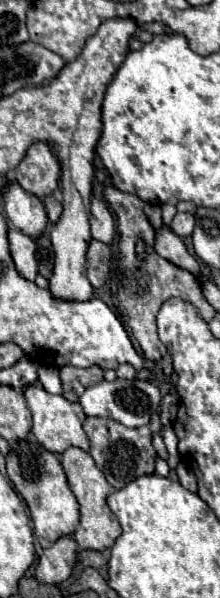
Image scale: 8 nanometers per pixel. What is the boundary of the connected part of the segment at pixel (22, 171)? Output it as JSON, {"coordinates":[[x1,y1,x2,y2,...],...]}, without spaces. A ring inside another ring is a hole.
{"coordinates":[[45,142,33,144,17,166,17,182,37,198,49,196,59,186,59,176,59,162]]}

